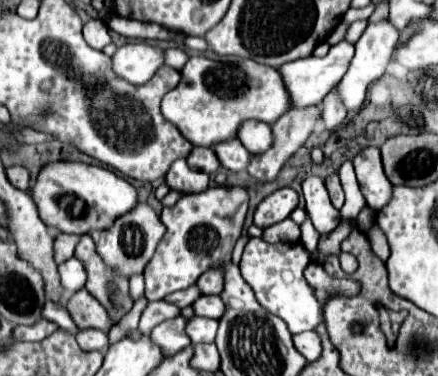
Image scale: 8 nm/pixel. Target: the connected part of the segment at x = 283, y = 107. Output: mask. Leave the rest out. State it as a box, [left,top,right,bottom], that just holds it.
[161,56,293,148]

